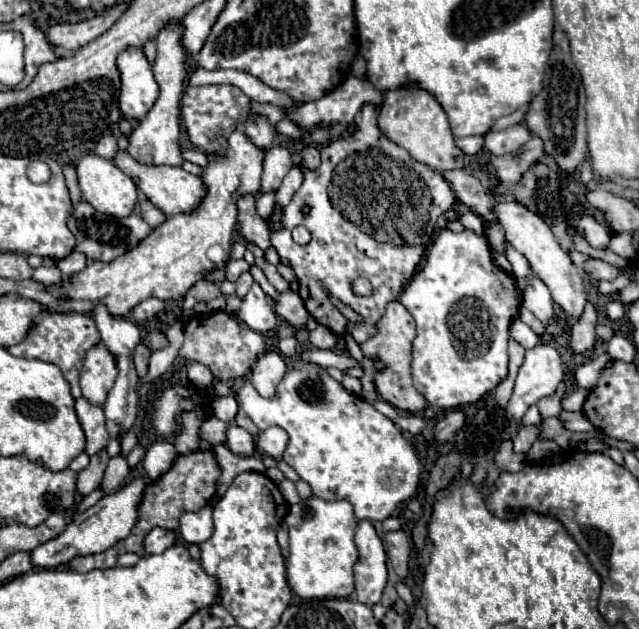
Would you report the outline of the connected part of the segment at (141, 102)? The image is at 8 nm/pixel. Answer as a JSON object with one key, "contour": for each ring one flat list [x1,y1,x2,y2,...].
{"contour":[[128,47,118,55,120,71,120,111,130,119,144,119,144,113,156,103,158,83,142,47]]}

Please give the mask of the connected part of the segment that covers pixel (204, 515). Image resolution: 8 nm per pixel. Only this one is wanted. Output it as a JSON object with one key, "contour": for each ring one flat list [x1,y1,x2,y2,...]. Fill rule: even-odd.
{"contour":[[206,505,196,513,184,513,180,517,180,535,186,543,204,543,212,537,212,507]]}

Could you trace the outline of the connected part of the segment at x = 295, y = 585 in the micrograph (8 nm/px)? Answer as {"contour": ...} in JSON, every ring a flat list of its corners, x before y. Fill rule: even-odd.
{"contour":[[316,495,292,505,286,515,290,531,290,557,285,559,290,589,302,599,350,597,354,593,354,563,358,551,354,531,358,519,348,501,326,501]]}

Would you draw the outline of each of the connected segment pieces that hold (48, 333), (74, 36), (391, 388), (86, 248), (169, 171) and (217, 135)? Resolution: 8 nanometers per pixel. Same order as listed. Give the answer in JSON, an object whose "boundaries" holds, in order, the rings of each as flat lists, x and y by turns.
{"boundaries":[[[66,311,66,313,44,313,38,317,36,327,30,329,30,333,26,335,26,339,14,347,10,347,8,351,16,357,26,357,26,359,40,359,40,361,48,361,54,363,62,369,66,381,72,387,72,397,78,399,80,397,80,385,78,385,78,373,82,369,86,351,94,345,98,345,100,335,98,329,92,321,90,315,82,315,82,313,74,313,74,311]],[[120,3,82,23,54,25,48,29,48,41,52,41,52,45,60,45,62,49,84,47,96,37,100,37,104,31,108,31,126,9,128,9,128,3]],[[390,301,386,305,386,313,382,315,382,319,376,325,376,335,360,345,362,353,368,355,372,361,380,359,380,361,384,361,388,365,384,371,378,371,374,375,374,383,376,383,376,389,378,389,380,397,384,401,388,401,390,405,402,407,402,409,406,409,410,413,418,413,418,411,422,411,426,407,426,399,424,399,424,395,420,391,416,391,416,387,412,385,412,375,410,375,414,337,416,337,414,317,408,313,408,309,400,301]],[[84,199,72,207,70,217,68,217,68,229,76,237,76,251,84,253,88,259,104,261,104,263,124,255,128,249,136,247,152,231,148,225,144,225,144,221,140,221,140,215,136,215,136,213,130,217,124,217,124,219,104,217,104,215,96,213,92,209,92,205,88,205,88,201,84,201]],[[116,151,114,157,116,167,120,167,124,173,128,173,128,177,136,183,136,187,160,209,164,209,164,213,176,215,176,213,184,213,184,211,192,211,196,209,196,205,200,203,200,197,204,197,204,183,200,181,200,177,184,171,182,167,170,167,170,165,146,165,136,161,134,157,130,157,128,151]],[[200,85,200,87,186,87,182,97,182,119,188,131,190,141,208,153,224,153,226,137,236,129,240,119,240,105,232,95,232,85]]]}

